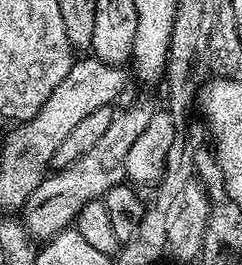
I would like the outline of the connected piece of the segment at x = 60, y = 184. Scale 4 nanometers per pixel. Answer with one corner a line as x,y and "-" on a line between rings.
148,98
126,107
125,110
117,109
110,120
110,129
90,147
86,156
74,160
74,164
59,172
49,173
42,180
42,184
38,184
34,192
30,192
22,207
22,221
28,237
40,244
47,242
49,238
58,237
63,230
69,229
75,223
78,212
82,212
86,204
101,201
111,186
125,181
126,152
130,152
134,140
138,140
146,124
150,124
150,120
157,113
158,106

